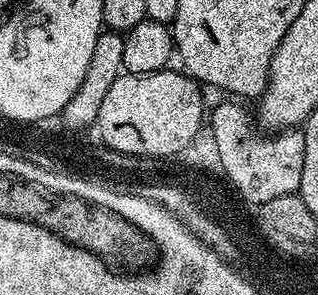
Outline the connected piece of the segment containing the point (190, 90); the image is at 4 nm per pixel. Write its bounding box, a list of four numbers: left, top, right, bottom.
[98,70,206,158]

